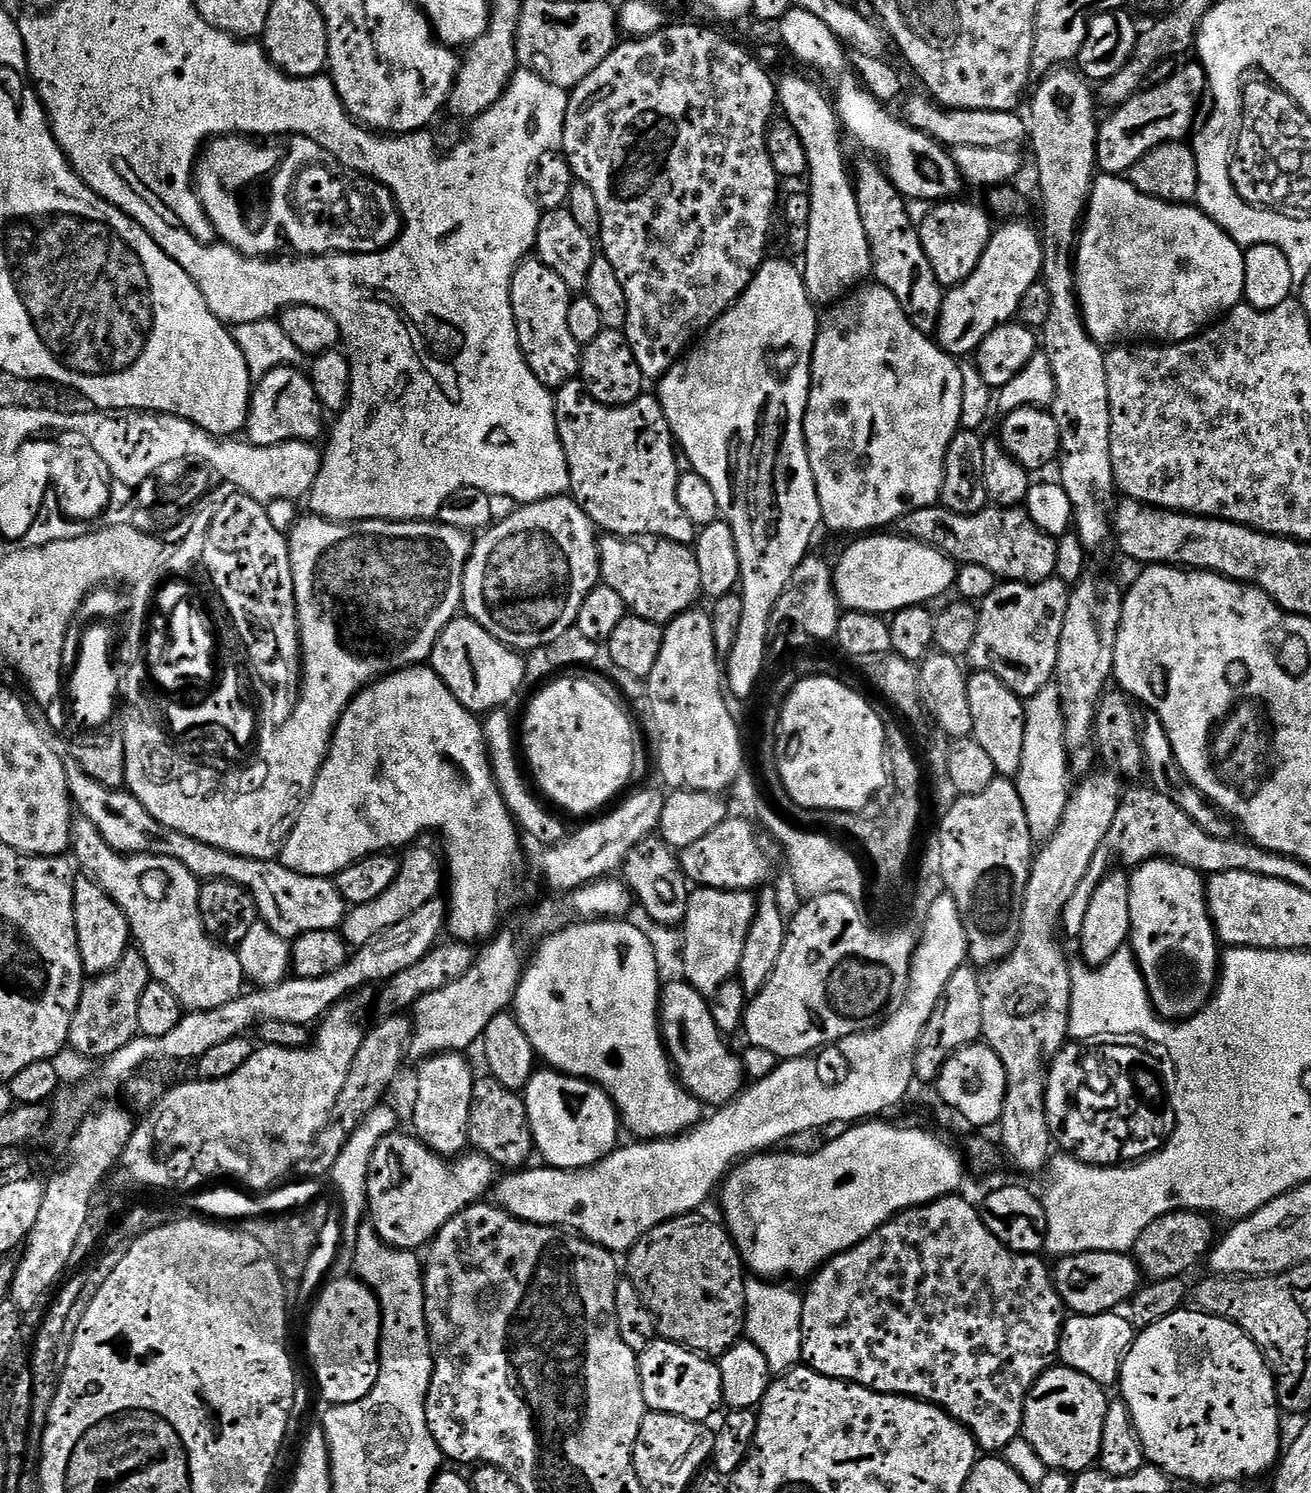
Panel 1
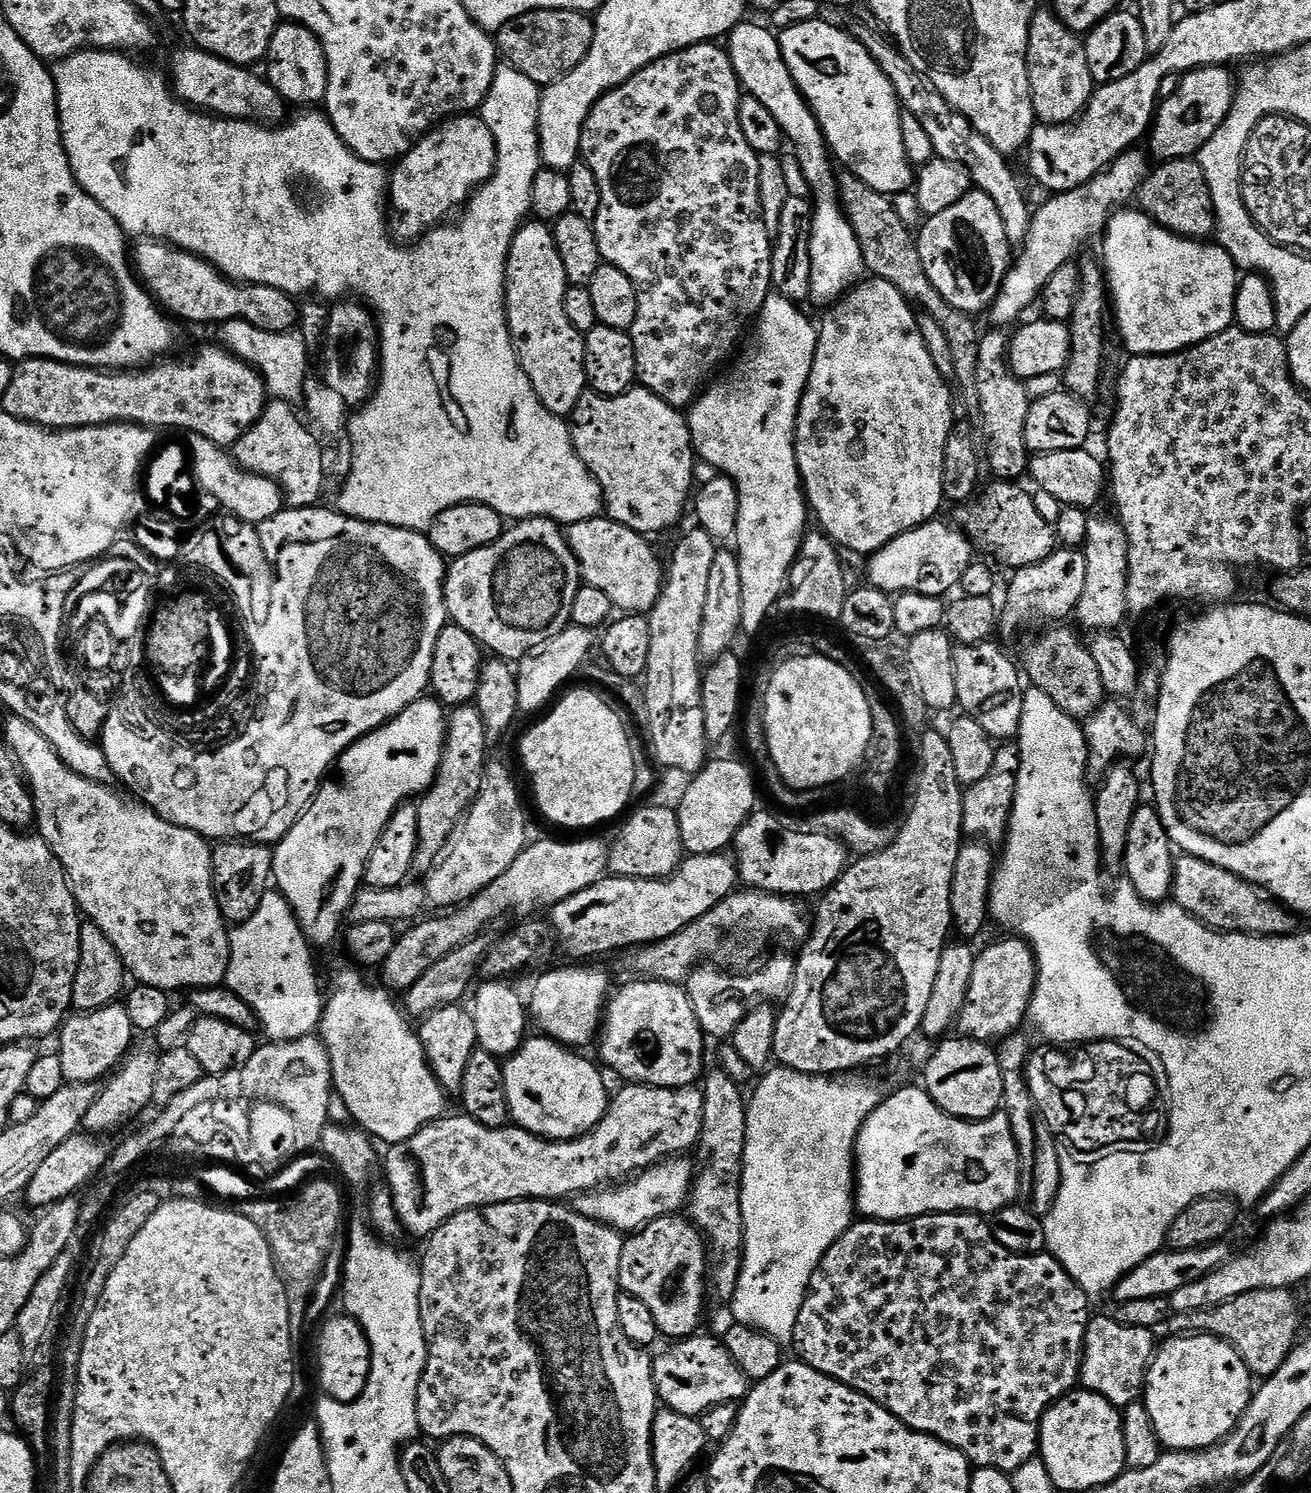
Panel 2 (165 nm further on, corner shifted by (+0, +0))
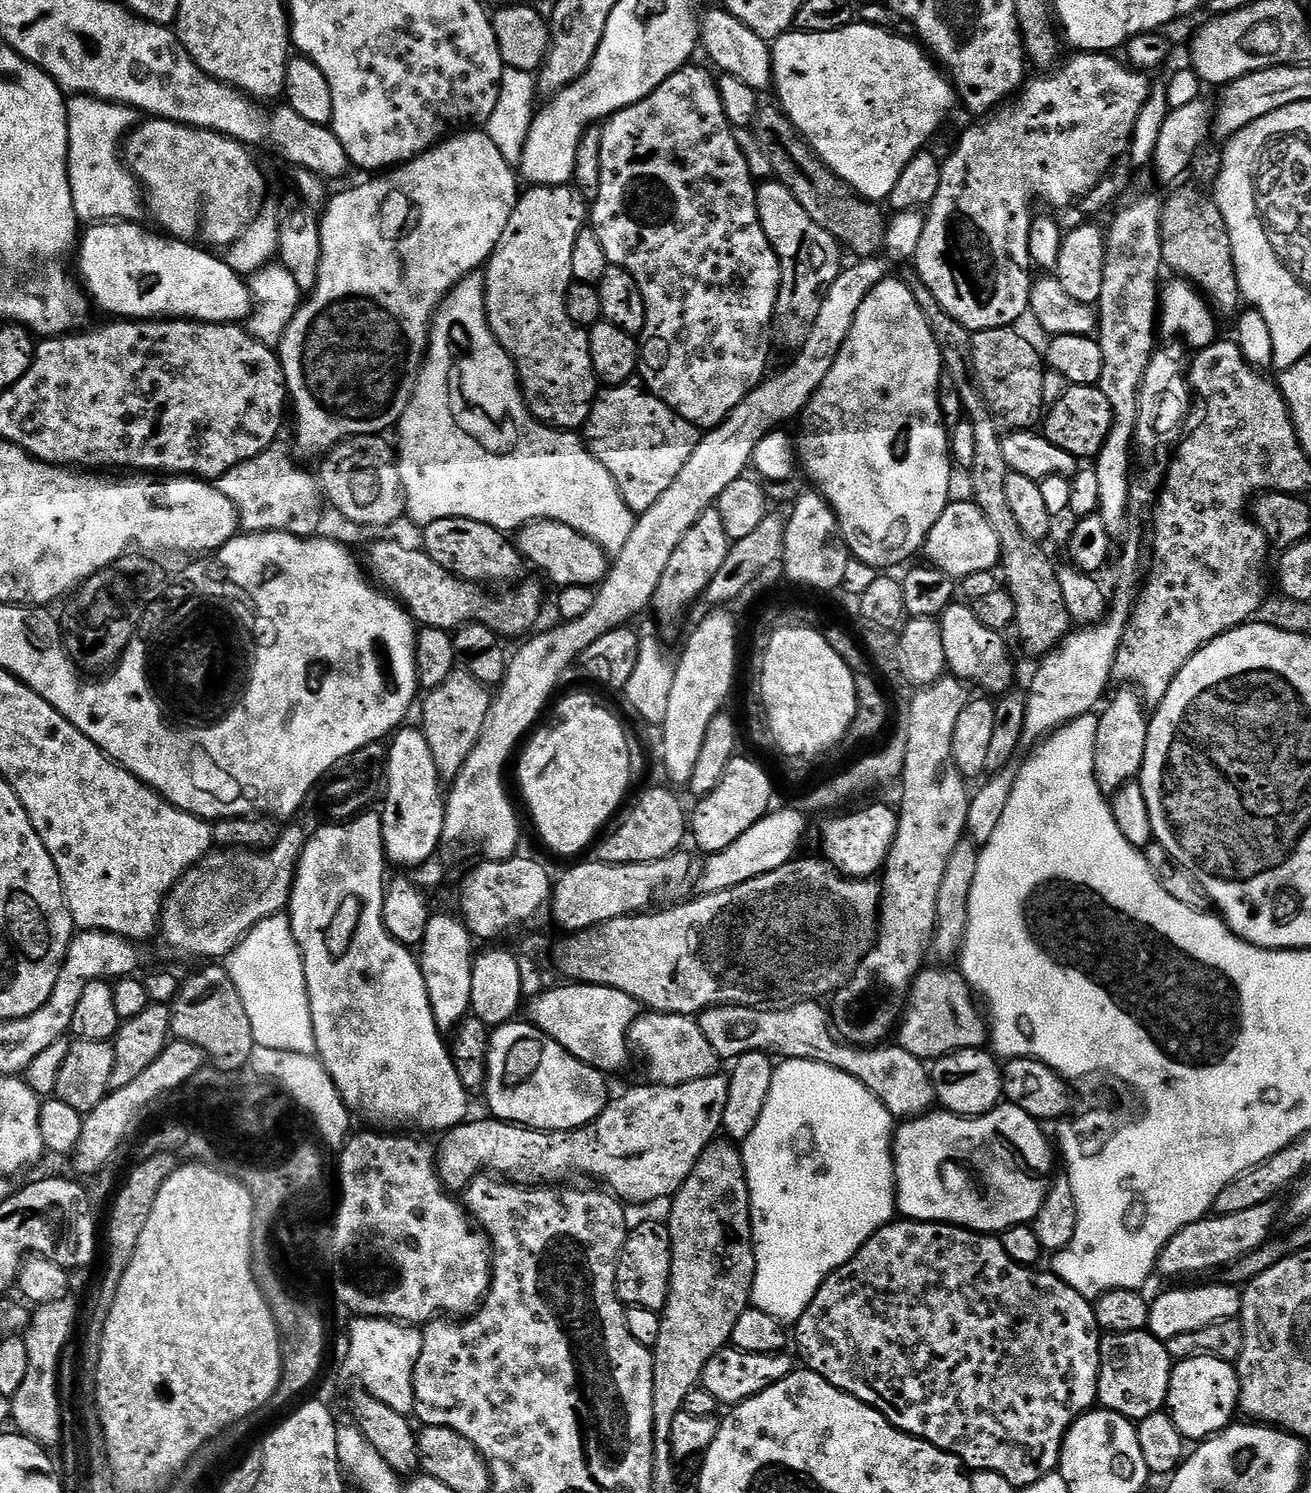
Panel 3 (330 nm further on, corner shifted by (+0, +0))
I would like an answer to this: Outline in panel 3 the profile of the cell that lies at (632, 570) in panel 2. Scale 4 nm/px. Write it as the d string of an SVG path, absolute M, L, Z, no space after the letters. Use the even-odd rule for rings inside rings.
M532 520L523 528L519 529L514 543L520 549L521 557L528 560L540 572L545 572L550 579L560 588L569 588L570 586L596 586L607 576L610 567L610 557L590 538L586 538L578 530L566 526L557 520Z

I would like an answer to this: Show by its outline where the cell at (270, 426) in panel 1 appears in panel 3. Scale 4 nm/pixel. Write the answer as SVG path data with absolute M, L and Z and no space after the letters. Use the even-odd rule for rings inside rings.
M280 447L262 450L262 454L226 470L219 478L219 490L237 508L240 528L245 533L285 532L305 538L317 535L326 507L321 483L313 473L311 476L302 465L296 464L297 457L291 451Z

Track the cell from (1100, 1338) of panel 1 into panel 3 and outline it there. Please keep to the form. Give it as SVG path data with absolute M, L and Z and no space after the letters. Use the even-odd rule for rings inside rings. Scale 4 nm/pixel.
M1147 1330L1105 1335L1100 1341L1100 1377L1096 1395L1099 1407L1122 1414L1133 1422L1150 1418L1150 1414L1167 1405L1173 1367L1167 1343Z

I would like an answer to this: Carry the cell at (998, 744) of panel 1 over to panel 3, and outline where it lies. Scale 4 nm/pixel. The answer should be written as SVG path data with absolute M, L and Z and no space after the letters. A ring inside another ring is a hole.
M954 602L941 616L942 647L946 650L947 671L957 680L969 685L977 684L988 692L1003 694L1013 687L1012 660L1008 657L1008 644L1001 633L990 630L990 626L982 626L978 622L978 614L974 614L971 603Z

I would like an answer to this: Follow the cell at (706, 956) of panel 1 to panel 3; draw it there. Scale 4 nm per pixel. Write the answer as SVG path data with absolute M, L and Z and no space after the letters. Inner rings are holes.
M813 998L810 1000L797 1000L791 1006L784 1006L781 1012L768 1012L772 1010L765 1010L763 1007L757 1006L755 1008L747 1008L741 1004L717 1004L715 1008L708 1008L705 1012L699 1013L698 1023L702 1034L706 1034L706 1042L710 1042L710 1046L714 1046L717 1057L724 1058L735 1058L746 1054L747 1052L767 1052L776 1058L783 1058L784 1060L809 1060L810 1062L818 1062L819 1064L825 1064L830 1066L834 1070L842 1070L844 1075L854 1078L858 1082L862 1082L862 1086L866 1086L866 1090L870 1090L872 1097L878 1102L882 1102L882 1106L886 1106L886 1110L894 1118L899 1118L901 1121L912 1120L915 1116L922 1116L925 1112L933 1111L934 1105L937 1103L936 1091L932 1085L932 1073L930 1071L929 1065L923 1060L919 1060L913 1054L908 1054L906 1050L902 1050L897 1047L895 1043L884 1042L879 1046L861 1046L858 1044L850 1044L846 1040L841 1040L836 1034L836 1029L832 1027L832 1022L830 1019L830 1012L827 1007L824 1008L819 999Z

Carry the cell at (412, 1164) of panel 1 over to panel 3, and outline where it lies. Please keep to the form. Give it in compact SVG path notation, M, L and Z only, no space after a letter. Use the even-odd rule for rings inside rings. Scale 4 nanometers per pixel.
M713 1074L678 1086L643 1082L637 1088L622 1093L617 1100L616 1097L609 1099L598 1119L568 1132L541 1132L539 1128L526 1128L495 1118L469 1119L439 1137L436 1170L444 1187L449 1190L463 1190L475 1176L491 1170L513 1184L525 1186L556 1186L567 1181L564 1180L567 1176L593 1176L596 1179L593 1181L602 1182L611 1195L629 1205L648 1204L651 1200L667 1201L676 1195L682 1182L690 1178L694 1162L698 1162L702 1150L717 1139L721 1131L728 1097L728 1076L720 1075Z

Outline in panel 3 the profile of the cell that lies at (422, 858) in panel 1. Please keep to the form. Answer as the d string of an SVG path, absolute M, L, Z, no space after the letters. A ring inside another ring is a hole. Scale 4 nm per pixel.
M457 670L437 688L427 689L424 705L420 708L420 720L426 742L430 742L430 754L438 768L441 781L456 779L466 758L474 750L486 722L486 714L492 705L493 693L489 685L483 684L470 673Z

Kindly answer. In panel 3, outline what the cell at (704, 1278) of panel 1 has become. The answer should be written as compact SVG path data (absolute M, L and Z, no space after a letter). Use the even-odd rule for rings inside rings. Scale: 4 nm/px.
M648 1220L637 1228L635 1225L620 1252L620 1261L616 1263L616 1296L620 1303L630 1308L663 1312L664 1303L668 1300L671 1265L672 1243L667 1223Z

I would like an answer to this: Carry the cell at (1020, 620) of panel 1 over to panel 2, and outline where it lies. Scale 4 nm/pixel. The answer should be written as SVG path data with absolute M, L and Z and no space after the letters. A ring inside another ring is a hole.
M1057 547L1042 562L1034 566L1015 569L1008 584L1008 601L1002 604L998 616L998 628L1001 633L1012 636L1023 628L1036 628L1064 622L1073 615L1074 609L1082 598L1082 589L1086 587L1086 558L1080 548Z

